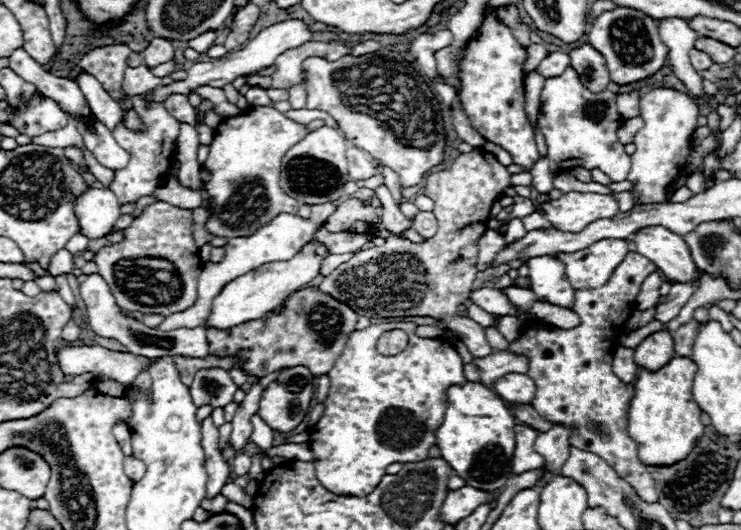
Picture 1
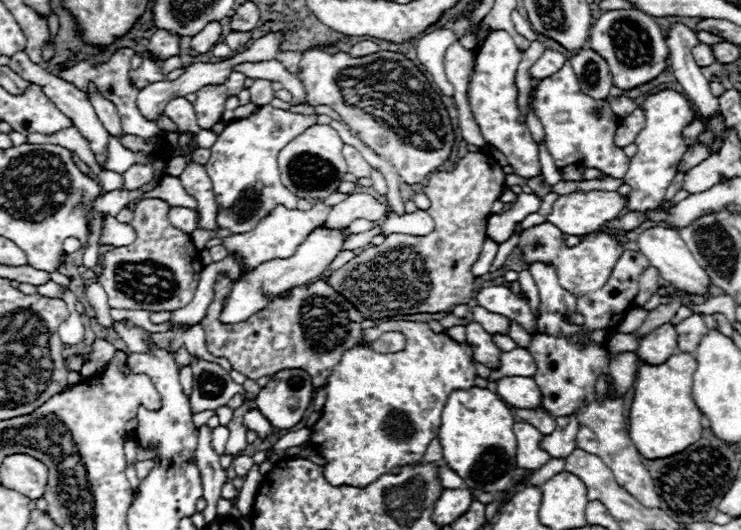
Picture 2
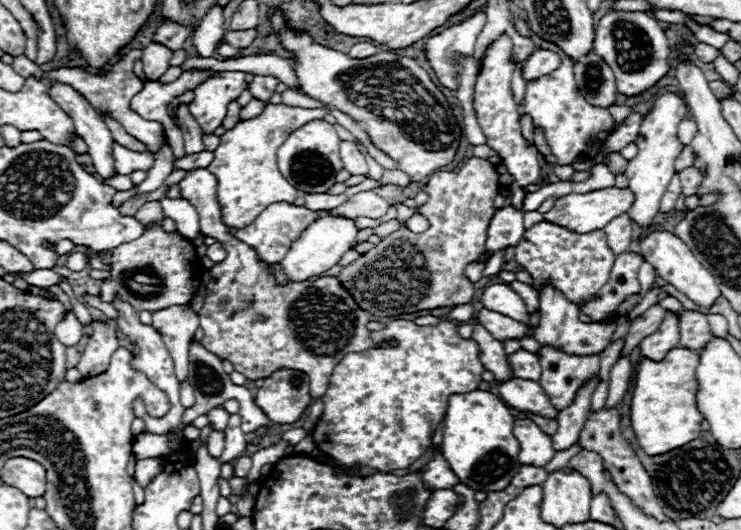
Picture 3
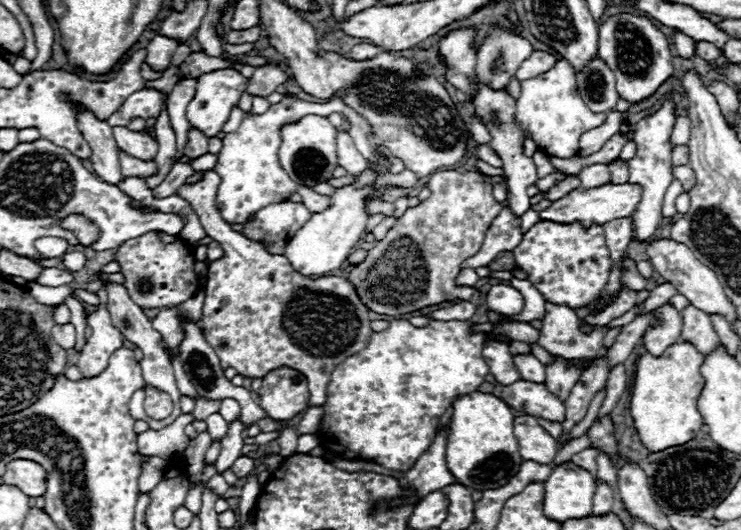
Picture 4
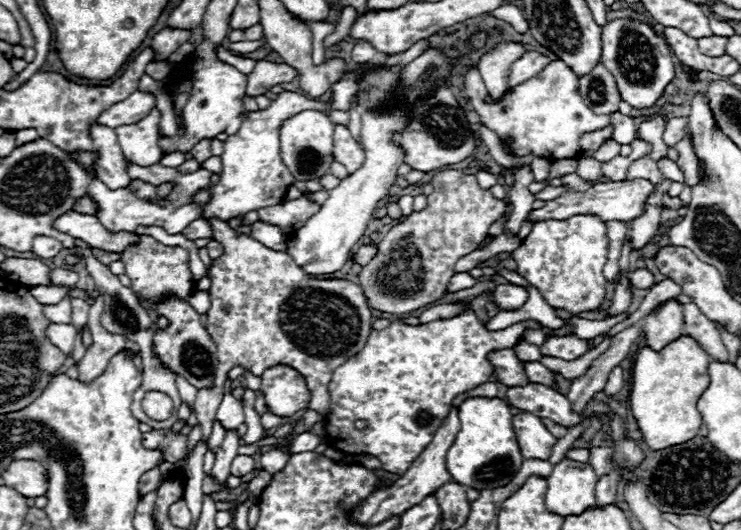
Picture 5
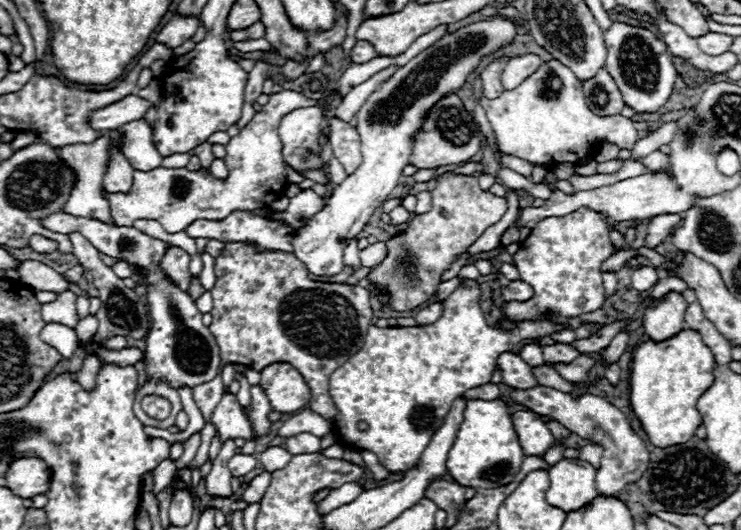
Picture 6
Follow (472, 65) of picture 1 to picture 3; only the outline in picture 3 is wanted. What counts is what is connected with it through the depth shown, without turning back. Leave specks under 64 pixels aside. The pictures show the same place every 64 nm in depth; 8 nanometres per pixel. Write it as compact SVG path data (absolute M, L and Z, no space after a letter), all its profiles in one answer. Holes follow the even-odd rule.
M500 36L488 48L486 58L484 58L484 66L476 78L474 112L476 112L478 124L482 126L486 138L488 138L486 144L498 152L498 156L502 158L502 164L506 166L506 172L512 176L512 184L508 186L508 190L512 194L510 204L514 208L522 210L524 196L526 196L524 186L534 184L540 178L540 166L536 160L538 150L534 146L526 146L526 140L520 130L520 114L518 114L518 106L514 102L512 88L510 88L510 76L514 72L514 64L510 62L510 52L512 52L512 40L508 36Z

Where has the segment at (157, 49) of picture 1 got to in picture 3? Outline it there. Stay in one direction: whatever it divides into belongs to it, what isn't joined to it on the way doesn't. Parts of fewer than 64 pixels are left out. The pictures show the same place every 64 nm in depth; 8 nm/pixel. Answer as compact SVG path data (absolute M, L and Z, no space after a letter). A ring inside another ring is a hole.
M164 22L158 30L156 30L156 34L154 34L154 40L158 40L158 42L164 42L168 48L172 48L172 50L178 50L178 48L182 48L184 46L184 42L186 42L186 38L190 36L194 32L194 28L192 26L180 26L178 22Z

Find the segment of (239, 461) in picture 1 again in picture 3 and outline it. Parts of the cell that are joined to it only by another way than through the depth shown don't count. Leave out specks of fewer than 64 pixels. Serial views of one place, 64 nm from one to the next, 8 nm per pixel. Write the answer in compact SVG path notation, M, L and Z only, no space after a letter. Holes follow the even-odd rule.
M240 456L234 460L234 474L238 478L244 478L250 472L250 468L252 468L252 460L248 456Z

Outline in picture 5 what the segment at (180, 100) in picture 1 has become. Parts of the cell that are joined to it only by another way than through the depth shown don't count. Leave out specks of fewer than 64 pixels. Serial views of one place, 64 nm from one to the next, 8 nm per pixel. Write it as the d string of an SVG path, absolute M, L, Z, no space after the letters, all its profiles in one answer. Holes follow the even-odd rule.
M210 140L198 142L198 144L188 152L188 156L190 156L190 158L196 158L198 162L206 162L206 160L212 156L212 152L210 152Z

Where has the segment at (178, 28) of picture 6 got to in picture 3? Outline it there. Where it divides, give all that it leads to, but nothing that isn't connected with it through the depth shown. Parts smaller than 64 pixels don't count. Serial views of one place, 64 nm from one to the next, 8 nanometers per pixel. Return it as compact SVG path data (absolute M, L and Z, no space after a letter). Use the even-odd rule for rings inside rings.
M150 42L142 52L144 52L142 54L142 64L144 64L146 76L150 80L158 80L168 70L168 62L170 62L174 52L160 42Z

